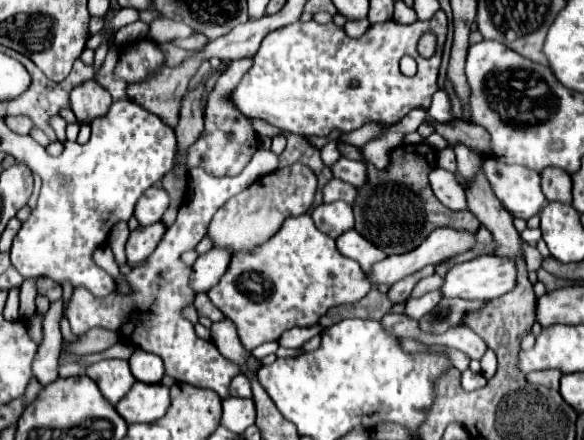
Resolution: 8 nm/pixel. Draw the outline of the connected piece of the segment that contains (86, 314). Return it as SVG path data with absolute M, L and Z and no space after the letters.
M259 147L257 153L251 157L249 165L237 177L211 177L203 169L189 171L187 199L183 203L183 209L179 209L177 221L165 231L153 255L143 265L133 267L133 271L123 277L131 293L121 295L117 291L117 285L111 297L95 297L85 287L73 289L73 295L65 307L65 317L71 323L73 335L83 335L93 327L117 331L131 345L159 355L165 363L165 375L173 377L175 381L211 389L221 399L227 399L229 383L235 375L241 373L241 367L225 359L213 343L197 337L191 321L183 317L183 309L195 301L195 291L189 287L191 267L181 261L181 255L185 251L195 249L195 245L207 235L209 221L213 219L215 211L225 205L225 201L245 191L253 181L273 173L277 165L279 157L273 151Z

